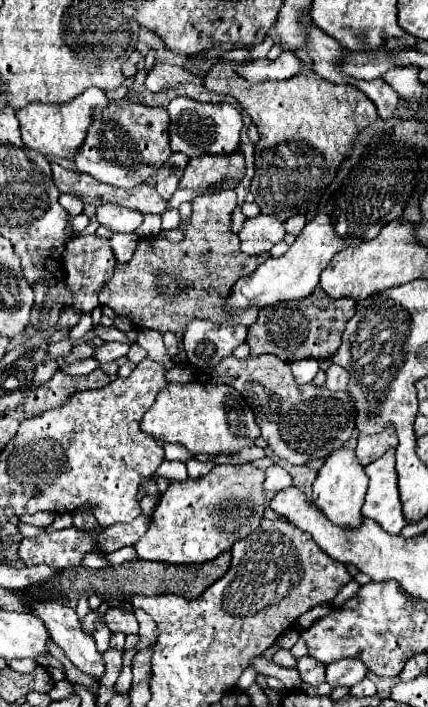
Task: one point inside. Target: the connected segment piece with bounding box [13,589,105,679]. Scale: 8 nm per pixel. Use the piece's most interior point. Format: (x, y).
(61, 621)

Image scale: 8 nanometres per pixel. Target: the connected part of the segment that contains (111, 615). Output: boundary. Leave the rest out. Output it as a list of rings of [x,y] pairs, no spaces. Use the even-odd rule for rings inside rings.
[[[109,609],[103,615],[103,623],[107,625],[107,629],[111,633],[137,633],[139,629],[139,623],[135,619],[133,613],[129,611],[123,611],[123,609]]]

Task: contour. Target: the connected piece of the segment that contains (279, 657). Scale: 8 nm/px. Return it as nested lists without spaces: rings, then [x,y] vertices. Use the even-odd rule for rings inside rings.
[[[279,649],[279,651],[275,653],[273,661],[275,661],[277,665],[281,665],[281,667],[295,667],[295,663],[297,663],[297,659],[293,657],[293,653],[291,653],[289,649]]]

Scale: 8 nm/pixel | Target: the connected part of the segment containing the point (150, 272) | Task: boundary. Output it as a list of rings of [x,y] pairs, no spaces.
[[[235,191],[195,197],[191,219],[187,223],[183,223],[183,239],[179,243],[169,243],[167,237],[161,237],[161,235],[139,239],[131,261],[115,263],[113,277],[99,291],[99,303],[111,307],[117,315],[129,317],[135,327],[155,329],[159,333],[173,331],[179,339],[185,331],[185,325],[195,317],[211,319],[211,321],[227,323],[231,326],[241,324],[248,328],[253,321],[257,320],[259,309],[252,307],[231,313],[231,311],[225,311],[225,299],[229,299],[229,291],[233,289],[237,279],[253,273],[263,261],[267,261],[269,255],[257,255],[257,257],[251,255],[249,257],[239,249],[239,239],[231,231],[231,213],[235,207],[237,207]]]

